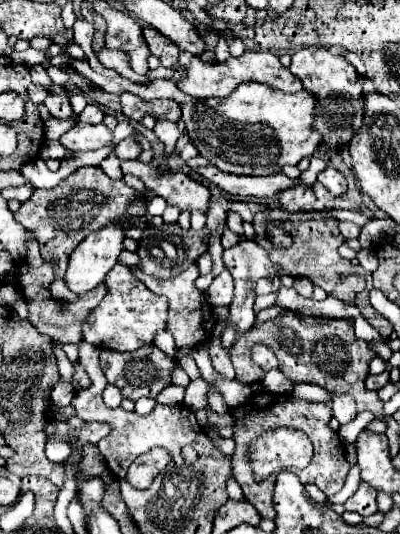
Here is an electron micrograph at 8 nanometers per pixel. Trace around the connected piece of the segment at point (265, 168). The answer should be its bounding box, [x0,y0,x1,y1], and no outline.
[72,61,322,175]

